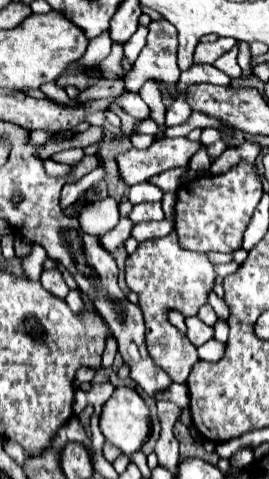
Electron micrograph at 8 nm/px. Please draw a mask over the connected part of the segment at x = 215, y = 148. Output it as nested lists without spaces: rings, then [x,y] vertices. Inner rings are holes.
[[[160,138],[146,150],[130,148],[128,152],[118,156],[118,168],[128,186],[146,182],[148,176],[160,174],[170,168],[182,168],[190,162],[190,158],[200,150],[206,148],[210,158],[218,158],[228,144],[224,140],[204,146],[202,142],[192,142],[188,138]]]

